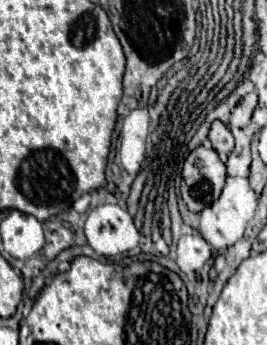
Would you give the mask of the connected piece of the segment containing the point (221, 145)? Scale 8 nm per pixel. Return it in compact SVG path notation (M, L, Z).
M214 122L212 130L210 130L210 136L208 136L208 142L220 154L222 162L226 162L226 158L230 156L232 148L234 148L234 136L232 136L232 132L222 122Z

